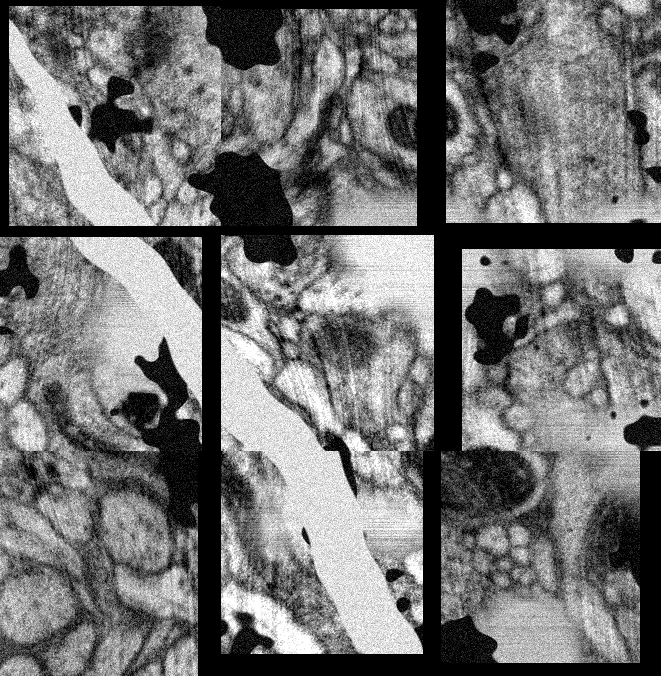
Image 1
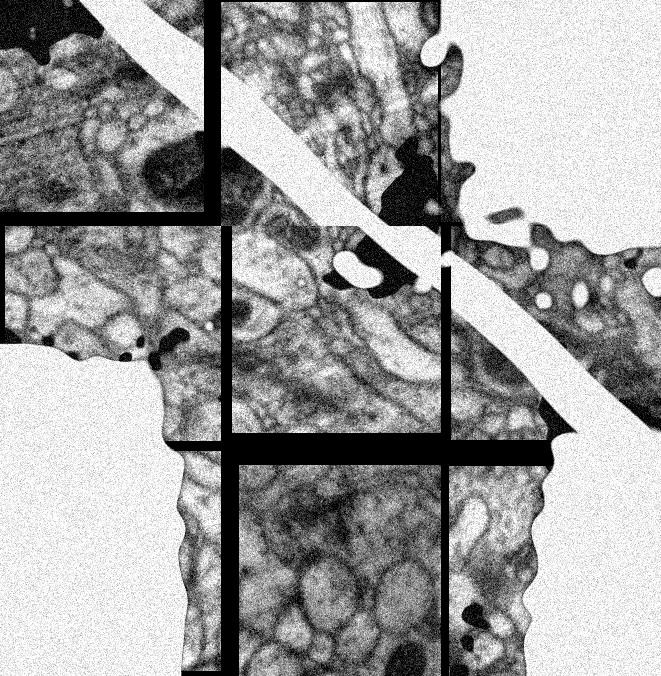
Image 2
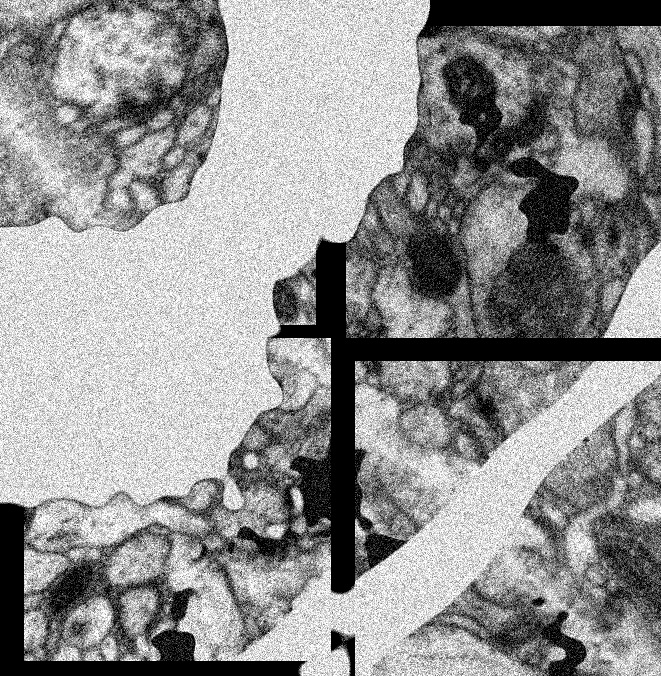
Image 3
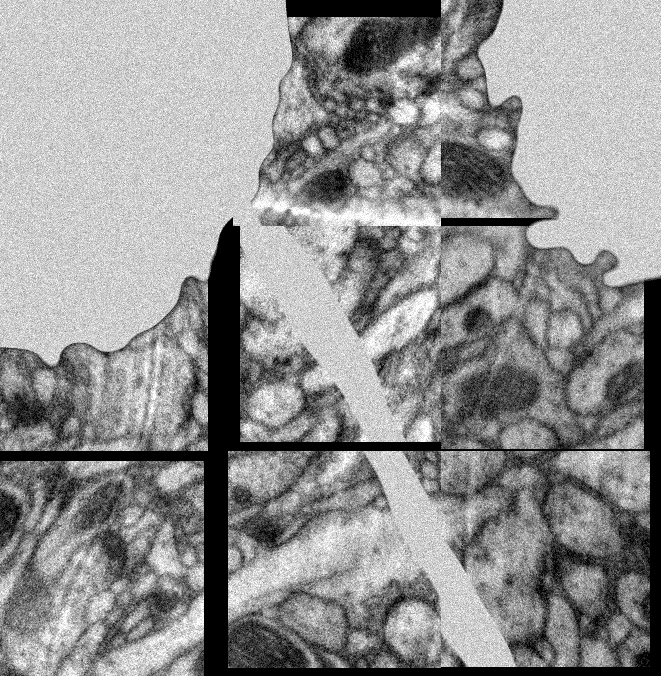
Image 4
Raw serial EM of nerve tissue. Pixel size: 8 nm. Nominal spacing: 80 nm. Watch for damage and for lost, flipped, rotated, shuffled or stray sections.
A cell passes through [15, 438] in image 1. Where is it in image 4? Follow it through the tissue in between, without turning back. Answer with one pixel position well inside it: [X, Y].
[562, 330]

